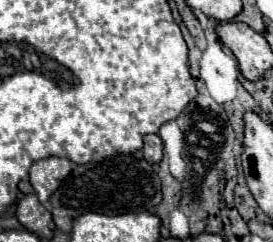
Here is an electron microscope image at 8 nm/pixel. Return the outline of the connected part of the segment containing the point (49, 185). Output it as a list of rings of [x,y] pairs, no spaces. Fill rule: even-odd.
[[[45,158],[31,166],[29,170],[29,182],[35,188],[39,202],[47,204],[49,196],[59,188],[59,184],[65,180],[65,176],[71,172],[71,162],[67,158]]]

